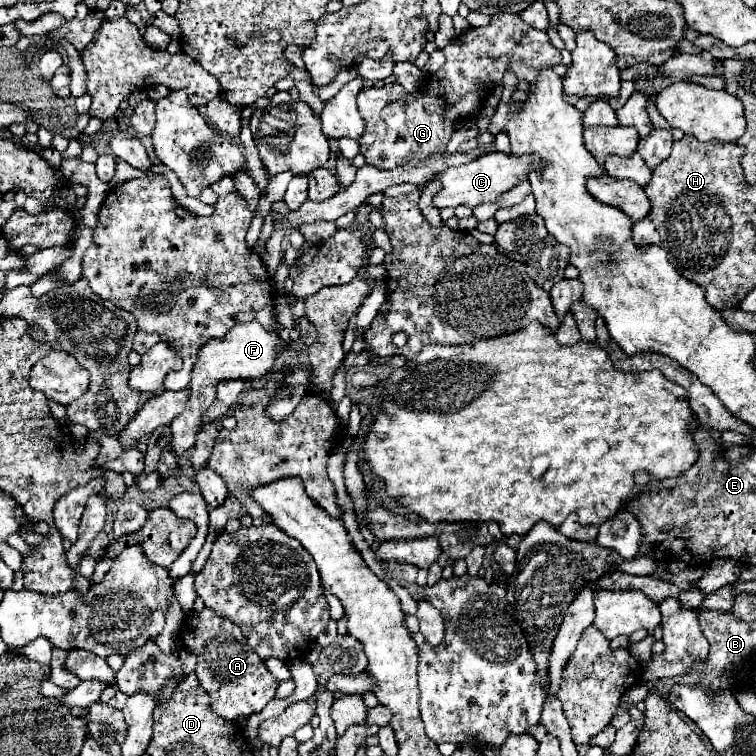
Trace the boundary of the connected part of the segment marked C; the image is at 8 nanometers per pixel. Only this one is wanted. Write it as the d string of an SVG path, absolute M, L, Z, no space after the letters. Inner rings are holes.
M486 153L466 165L460 167L448 167L446 171L438 173L442 179L442 189L434 195L434 207L444 209L444 207L458 207L458 205L468 205L476 207L482 203L496 203L496 199L510 191L514 185L520 181L528 179L528 173L532 169L544 167L544 161L540 157L516 157L516 155L506 155L506 153Z

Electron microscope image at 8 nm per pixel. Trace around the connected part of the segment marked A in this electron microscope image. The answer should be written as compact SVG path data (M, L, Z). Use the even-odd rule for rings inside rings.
M202 609L200 613L192 611L188 617L190 619L186 621L192 623L182 623L180 641L198 657L196 677L212 699L212 711L232 721L262 711L274 697L278 681L270 675L264 661L248 647L242 629L236 623L214 615L210 609Z

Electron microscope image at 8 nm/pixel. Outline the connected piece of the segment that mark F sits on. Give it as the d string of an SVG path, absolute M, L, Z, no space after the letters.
M258 321L250 323L238 323L228 331L224 339L212 339L200 347L196 365L192 367L192 379L188 383L188 403L172 423L172 451L176 455L182 455L186 449L194 445L194 435L198 433L202 425L202 413L212 405L216 399L216 385L224 379L250 379L250 377L262 377L272 369L272 363L276 359L276 345L280 343L276 333L266 331Z

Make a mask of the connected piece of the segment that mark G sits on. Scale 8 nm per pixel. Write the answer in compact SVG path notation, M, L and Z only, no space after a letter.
M510 13L492 15L492 23L486 27L470 27L442 51L446 55L444 67L430 75L414 93L408 93L400 83L384 83L358 93L358 109L366 123L358 143L366 165L394 169L444 153L454 131L480 111L490 89L504 87L504 73L508 69L520 75L520 79L534 83L536 69L554 67L562 61L546 31L532 29L520 15Z

